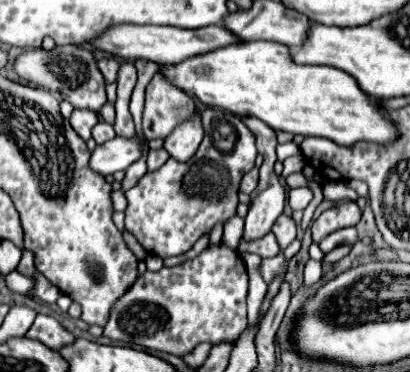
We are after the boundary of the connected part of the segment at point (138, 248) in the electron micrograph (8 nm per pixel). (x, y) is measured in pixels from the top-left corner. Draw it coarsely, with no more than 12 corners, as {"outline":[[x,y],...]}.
{"outline":[[124,229],[122,237],[138,261],[148,257],[146,251],[130,231]]}

